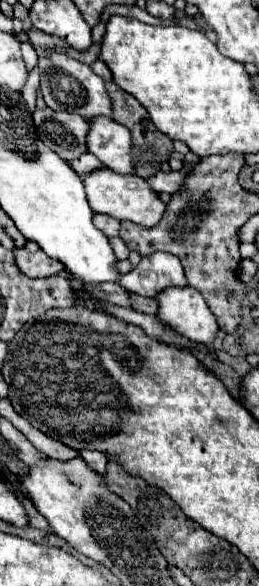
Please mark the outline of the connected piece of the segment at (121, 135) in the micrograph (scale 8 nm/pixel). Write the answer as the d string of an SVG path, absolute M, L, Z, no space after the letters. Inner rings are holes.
M109 117L91 119L91 133L87 135L89 153L93 153L105 167L119 175L133 175L131 165L131 133L121 123Z

